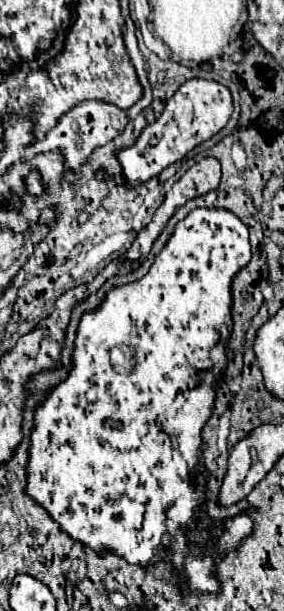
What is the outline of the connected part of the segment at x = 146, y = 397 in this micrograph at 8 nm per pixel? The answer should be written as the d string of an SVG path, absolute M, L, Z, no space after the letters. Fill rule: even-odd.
M195 208L177 222L173 236L155 256L155 262L141 280L111 288L95 310L81 316L71 354L73 368L35 408L29 460L25 464L25 492L43 506L75 542L81 542L99 556L121 556L129 564L153 564L169 552L165 554L165 562L171 566L177 582L203 594L221 594L217 574L221 556L239 550L241 542L253 534L251 512L255 512L255 508L249 508L219 522L221 532L211 536L211 554L205 554L203 544L189 538L191 532L197 532L201 518L207 518L207 494L201 488L207 484L207 478L201 482L193 473L204 468L201 430L211 418L217 398L215 384L201 384L201 380L203 372L213 368L209 350L219 342L221 324L233 322L233 278L249 260L249 230L233 212ZM119 344L135 348L135 366L127 374L119 374L109 360L109 350ZM181 474L191 474L189 482L181 482Z

